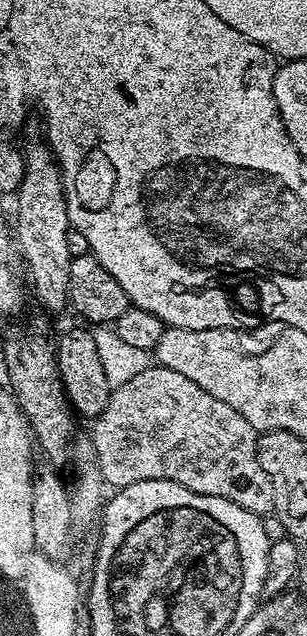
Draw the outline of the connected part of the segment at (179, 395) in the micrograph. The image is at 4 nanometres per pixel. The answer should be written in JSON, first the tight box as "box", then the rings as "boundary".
{"box":[90,365,275,517],"boundary":[[[159,365],[142,369],[142,373],[126,381],[126,385],[113,390],[106,409],[96,416],[91,427],[90,447],[105,484],[116,483],[117,488],[122,488],[138,481],[165,479],[199,495],[234,501],[234,505],[242,505],[250,515],[267,517],[275,512],[274,485],[270,485],[270,477],[266,477],[266,469],[262,469],[254,425],[250,425],[238,409],[230,409],[230,405],[218,401],[218,397],[210,397],[202,385],[194,385],[190,377],[182,377],[182,373],[174,373],[174,369]]]}

